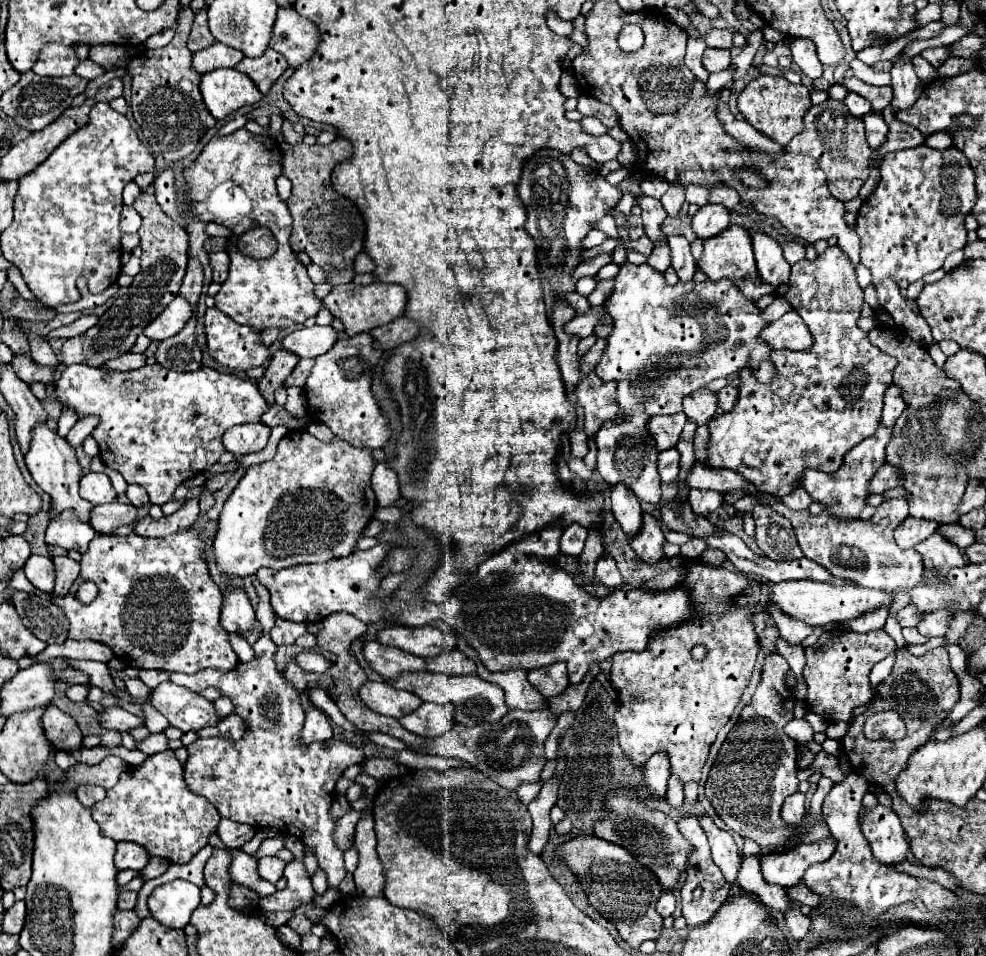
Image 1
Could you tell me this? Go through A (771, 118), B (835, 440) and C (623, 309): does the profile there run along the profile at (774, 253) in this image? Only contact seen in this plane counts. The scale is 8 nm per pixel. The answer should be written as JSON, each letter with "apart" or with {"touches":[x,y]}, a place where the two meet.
{"A":"apart","B":{"touches":[789,276]},"C":"apart"}

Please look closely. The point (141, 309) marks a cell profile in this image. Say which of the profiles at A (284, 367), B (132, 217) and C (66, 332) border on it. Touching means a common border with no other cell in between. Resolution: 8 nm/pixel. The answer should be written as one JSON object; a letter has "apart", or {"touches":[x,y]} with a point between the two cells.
{"A":"apart","B":{"touches":[139,215]},"C":{"touches":[85,330]}}

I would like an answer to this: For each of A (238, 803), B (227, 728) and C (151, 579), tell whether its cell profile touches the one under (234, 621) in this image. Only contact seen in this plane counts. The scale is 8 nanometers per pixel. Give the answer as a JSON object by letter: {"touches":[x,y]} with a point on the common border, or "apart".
{"A":{"touches":[255,618]},"B":"apart","C":{"touches":[220,613]}}

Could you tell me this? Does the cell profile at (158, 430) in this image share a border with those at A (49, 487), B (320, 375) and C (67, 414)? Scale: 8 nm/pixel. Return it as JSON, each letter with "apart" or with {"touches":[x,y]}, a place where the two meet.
{"A":"apart","B":"apart","C":{"touches":[72,409]}}

